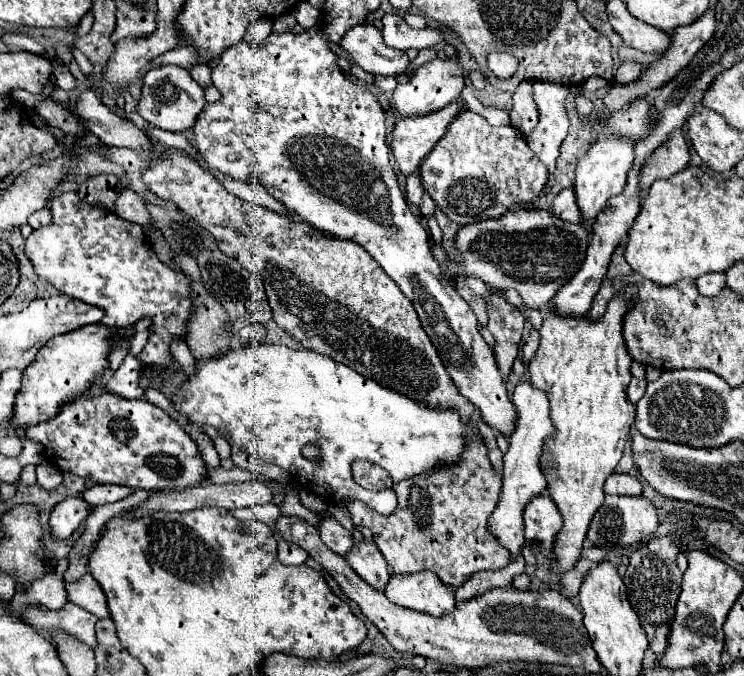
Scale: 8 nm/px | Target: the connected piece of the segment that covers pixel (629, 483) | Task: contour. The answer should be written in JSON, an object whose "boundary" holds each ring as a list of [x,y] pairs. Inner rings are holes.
{"boundary":[[[612,474],[606,480],[604,492],[606,494],[622,494],[622,496],[640,496],[642,484],[630,474]]]}

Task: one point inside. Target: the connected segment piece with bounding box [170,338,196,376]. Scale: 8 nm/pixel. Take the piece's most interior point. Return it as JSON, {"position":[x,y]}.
{"position":[179,350]}

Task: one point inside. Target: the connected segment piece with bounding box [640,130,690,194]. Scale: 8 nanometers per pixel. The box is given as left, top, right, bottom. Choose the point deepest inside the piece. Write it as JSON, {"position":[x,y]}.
{"position":[673,156]}

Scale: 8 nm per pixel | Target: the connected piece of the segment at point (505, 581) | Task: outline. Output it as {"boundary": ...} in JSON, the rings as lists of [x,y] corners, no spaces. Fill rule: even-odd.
{"boundary":[[[524,558],[512,560],[506,568],[502,568],[500,572],[478,572],[470,578],[470,582],[466,582],[460,590],[456,590],[456,602],[466,602],[470,598],[476,598],[484,592],[488,592],[490,588],[498,588],[498,586],[508,586],[512,582],[514,576],[522,574],[526,566]]]}

